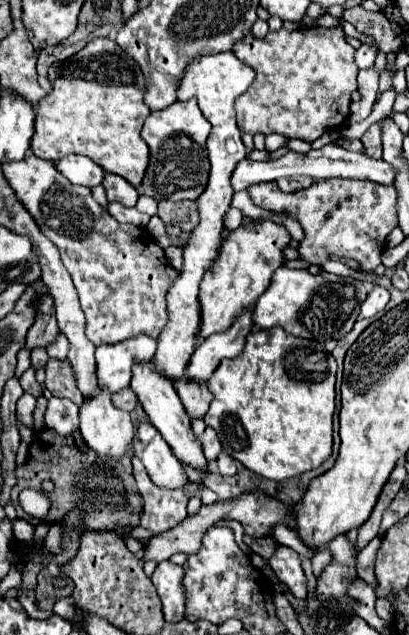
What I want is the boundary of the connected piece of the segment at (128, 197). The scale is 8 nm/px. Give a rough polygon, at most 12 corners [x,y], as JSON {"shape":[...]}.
{"shape":[[114,173],[104,175],[110,203],[134,207],[138,191]]}

